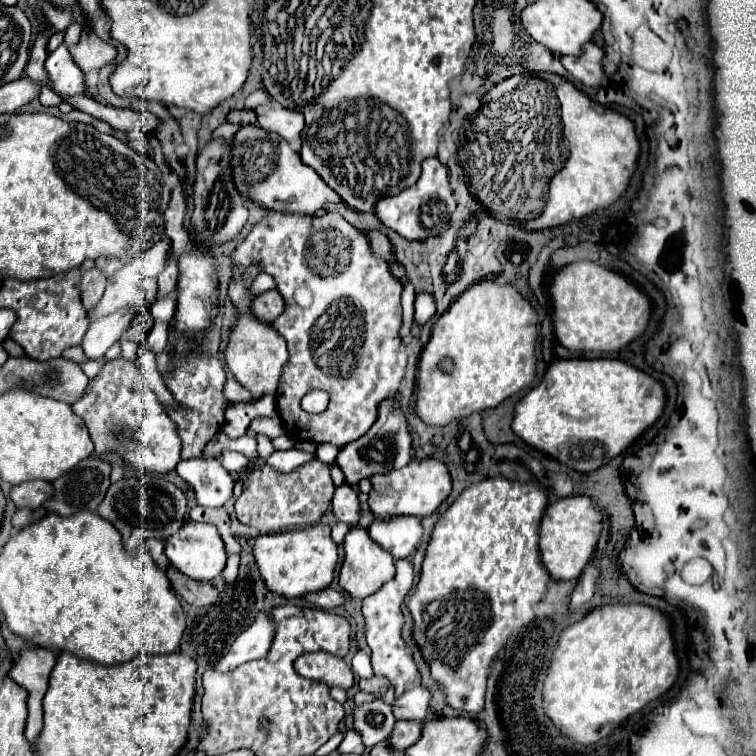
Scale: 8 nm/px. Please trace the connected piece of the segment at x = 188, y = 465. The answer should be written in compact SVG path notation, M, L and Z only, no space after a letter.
M193 458L183 462L181 476L195 490L199 506L217 508L233 496L233 478L219 460Z

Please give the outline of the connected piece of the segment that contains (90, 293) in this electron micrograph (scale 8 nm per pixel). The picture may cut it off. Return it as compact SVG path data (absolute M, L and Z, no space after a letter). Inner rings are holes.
M91 268L81 276L81 304L87 314L95 308L95 304L103 296L103 290L105 290L105 276L99 270Z

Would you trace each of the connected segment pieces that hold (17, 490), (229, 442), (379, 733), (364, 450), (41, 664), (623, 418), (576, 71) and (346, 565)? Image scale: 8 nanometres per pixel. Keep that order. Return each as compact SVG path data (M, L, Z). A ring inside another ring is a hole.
M35 480L23 482L19 486L13 486L11 490L11 500L15 502L17 508L37 510L51 498L53 498L53 486L47 482L35 482Z
M221 436L221 450L213 450L213 454L207 452L207 446L203 448L203 456L211 456L211 458L219 458L223 450L235 450L235 452L241 452L245 456L249 456L251 460L257 460L259 454L257 454L257 440L251 438L251 436L241 436L241 438L229 438L229 436Z
M373 700L369 704L363 704L361 708L353 708L355 718L355 732L361 736L363 746L373 748L381 740L385 740L395 726L395 716L391 712L391 706Z
M393 396L393 398L387 398L381 402L379 418L377 418L375 426L371 426L371 430L363 438L359 438L359 442L351 442L351 444L343 446L339 450L335 462L343 470L345 480L349 484L357 484L363 478L371 478L375 474L387 474L391 470L403 468L411 460L411 450L413 450L413 438L409 432L409 422L401 410L397 396Z
M31 648L19 656L19 660L11 668L11 678L23 686L29 692L27 708L29 708L29 718L25 726L25 738L29 740L33 752L37 752L37 740L43 730L43 708L41 700L47 692L47 682L49 674L57 664L57 656L53 650L43 650L43 648Z
M557 360L549 366L543 376L543 382L527 392L515 404L515 418L513 418L513 432L523 438L527 444L539 448L541 452L549 454L551 458L559 460L561 464L589 474L617 458L625 452L649 426L653 426L663 410L665 410L665 388L647 372L623 362L623 360Z
M589 42L583 48L583 54L579 58L575 56L561 58L567 72L585 86L599 86L603 82L603 78L607 76L603 60L605 60L605 52L593 42Z
M353 526L343 540L343 550L345 550L345 560L339 572L339 584L351 596L365 598L395 576L395 558L391 558L391 554L387 554L379 544L375 544L365 528Z

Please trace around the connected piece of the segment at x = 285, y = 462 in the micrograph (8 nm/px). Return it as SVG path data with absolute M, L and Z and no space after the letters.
M291 448L291 450L277 450L267 458L267 464L271 468L275 468L277 472L291 472L297 466L307 464L313 458L313 454L303 452L299 448Z

